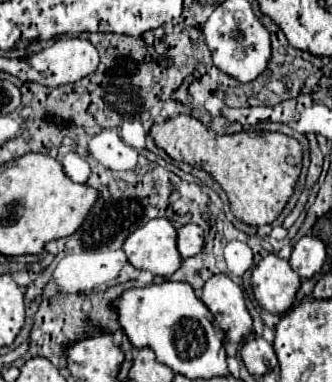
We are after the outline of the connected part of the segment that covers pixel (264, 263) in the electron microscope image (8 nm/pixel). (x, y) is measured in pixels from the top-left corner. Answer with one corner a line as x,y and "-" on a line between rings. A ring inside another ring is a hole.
267,254
255,268
251,276
255,300
269,314
285,314
297,296
301,278
291,270
289,262

